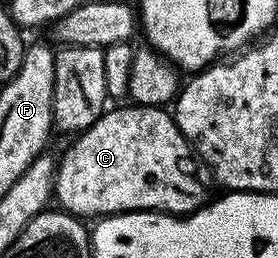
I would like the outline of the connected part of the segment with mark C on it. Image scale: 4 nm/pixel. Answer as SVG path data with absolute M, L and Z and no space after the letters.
M128 103L125 109L109 108L89 129L84 130L73 141L76 142L64 154L59 154L56 166L54 197L57 202L60 200L59 208L61 210L67 211L81 219L89 219L88 217L99 219L110 217L113 213L135 213L137 211L159 211L173 215L187 215L196 212L197 209L204 208L206 204L204 185L196 178L196 165L198 166L198 161L194 156L193 146L182 135L182 131L176 126L175 116L167 108L154 105L138 105L135 103Z

